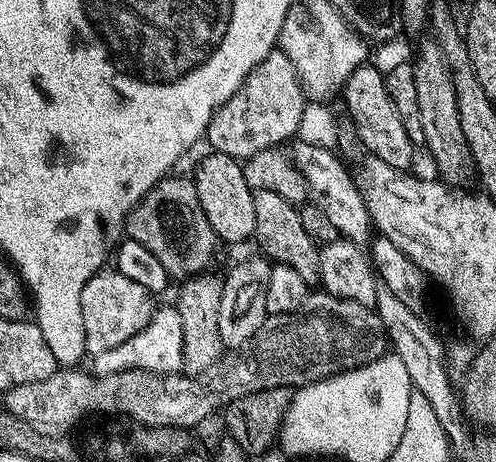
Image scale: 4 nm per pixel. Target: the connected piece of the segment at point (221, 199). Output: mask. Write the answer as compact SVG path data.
M210 151L209 156L201 160L195 179L197 193L207 214L207 222L211 222L211 230L215 230L218 241L229 244L241 244L244 240L252 241L255 236L255 202L253 189L247 186L245 169L242 161L232 160L227 154Z

